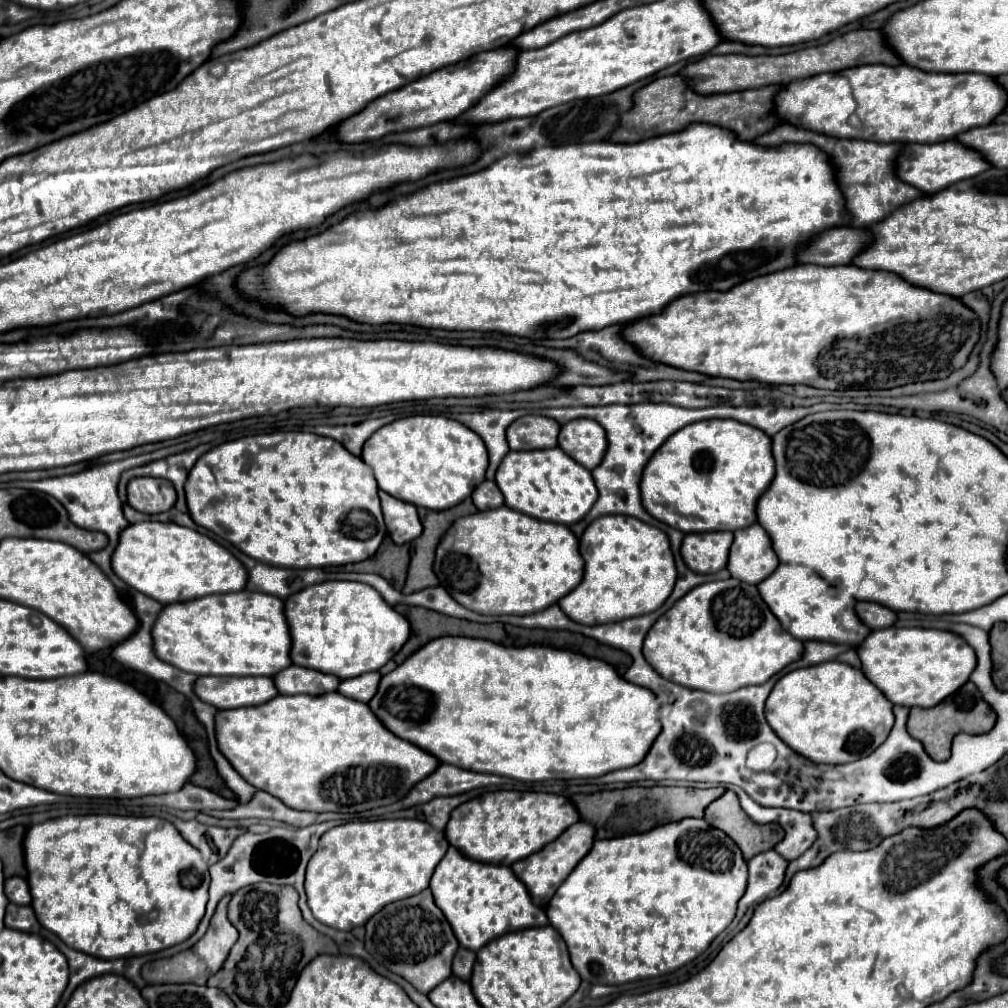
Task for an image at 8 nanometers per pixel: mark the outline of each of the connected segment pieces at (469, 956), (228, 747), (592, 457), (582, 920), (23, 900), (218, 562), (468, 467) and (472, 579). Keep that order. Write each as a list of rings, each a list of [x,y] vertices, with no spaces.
[[[459,948],[453,962],[453,974],[461,980],[469,980],[473,972],[473,964],[475,964],[475,952],[467,948]]]
[[[339,692],[321,696],[283,696],[277,694],[263,706],[219,710],[215,714],[215,738],[223,756],[257,790],[271,792],[285,806],[309,812],[365,812],[387,806],[403,798],[421,778],[427,778],[439,760],[415,744],[387,732],[367,704],[355,702]]]
[[[577,418],[561,426],[559,448],[587,470],[593,470],[607,452],[607,436],[595,420]]]
[[[685,818],[685,820],[679,820],[679,822],[671,822],[671,824],[659,826],[659,828],[651,830],[651,832],[645,832],[645,834],[621,836],[621,838],[613,838],[613,840],[597,840],[593,844],[591,852],[575,866],[575,870],[567,876],[567,880],[559,886],[559,890],[555,892],[551,902],[547,904],[547,916],[549,916],[549,924],[555,930],[559,930],[559,934],[567,942],[567,948],[569,948],[569,954],[571,954],[571,962],[573,962],[575,970],[579,972],[581,980],[585,980],[589,984],[625,984],[625,982],[635,982],[635,980],[655,978],[655,976],[663,976],[663,974],[675,972],[677,968],[689,964],[699,954],[703,954],[709,948],[709,944],[735,918],[737,902],[745,894],[745,888],[747,888],[747,862],[743,860],[741,850],[737,848],[737,844],[725,832],[709,826],[705,820]]]
[[[11,876],[11,878],[5,880],[5,896],[7,898],[17,898],[17,900],[9,900],[9,902],[17,902],[19,906],[31,904],[31,894],[29,894],[27,880],[21,878],[21,876]]]
[[[139,522],[119,534],[119,546],[111,556],[113,572],[131,588],[161,604],[183,602],[207,594],[239,592],[245,588],[247,570],[215,540],[175,522]]]
[[[409,416],[391,422],[379,428],[365,442],[361,458],[373,470],[377,486],[383,492],[403,502],[411,502],[413,506],[421,506],[429,510],[449,510],[461,504],[485,480],[485,472],[487,472],[487,448],[483,440],[471,428],[445,416]]]
[[[507,506],[455,520],[435,556],[435,574],[441,586],[461,606],[491,616],[533,614],[557,604],[581,582],[583,566],[579,540],[567,526],[543,522]]]

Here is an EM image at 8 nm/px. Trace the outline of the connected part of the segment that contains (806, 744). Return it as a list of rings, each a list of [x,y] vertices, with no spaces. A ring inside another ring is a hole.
[[[823,662],[785,674],[771,690],[765,718],[773,732],[797,754],[815,764],[847,764],[869,756],[893,726],[893,704],[861,674],[843,662]]]

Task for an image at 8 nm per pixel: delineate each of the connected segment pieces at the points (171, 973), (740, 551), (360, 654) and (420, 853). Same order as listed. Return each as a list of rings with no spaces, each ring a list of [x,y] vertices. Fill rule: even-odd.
[[[225,896],[213,918],[211,918],[211,924],[209,924],[209,930],[205,932],[205,936],[195,944],[191,946],[189,950],[185,952],[179,952],[171,958],[161,958],[161,960],[151,960],[143,966],[141,974],[145,978],[147,984],[183,984],[183,982],[191,982],[191,984],[205,984],[209,976],[213,976],[225,962],[231,946],[237,942],[237,930],[235,926],[229,922],[227,918],[227,902],[229,902],[229,896]]]
[[[751,524],[735,532],[727,562],[727,570],[733,578],[739,578],[741,582],[759,584],[763,578],[773,574],[777,566],[779,558],[771,548],[767,532],[759,524]]]
[[[321,582],[307,586],[307,590],[301,590],[285,600],[285,618],[291,634],[291,662],[303,668],[333,674],[341,680],[385,666],[401,650],[411,632],[409,622],[383,602],[379,592],[361,582]]]
[[[367,820],[331,828],[307,866],[305,890],[313,916],[337,930],[363,926],[383,906],[415,896],[429,886],[437,862],[449,842],[443,832],[423,820]]]

